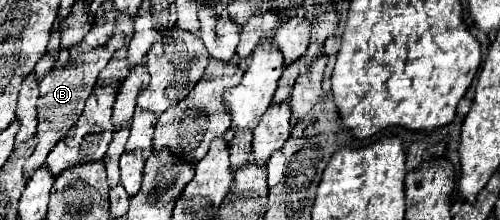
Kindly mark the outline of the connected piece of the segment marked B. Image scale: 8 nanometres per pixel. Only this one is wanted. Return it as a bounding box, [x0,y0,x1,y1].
[25,30,125,178]

